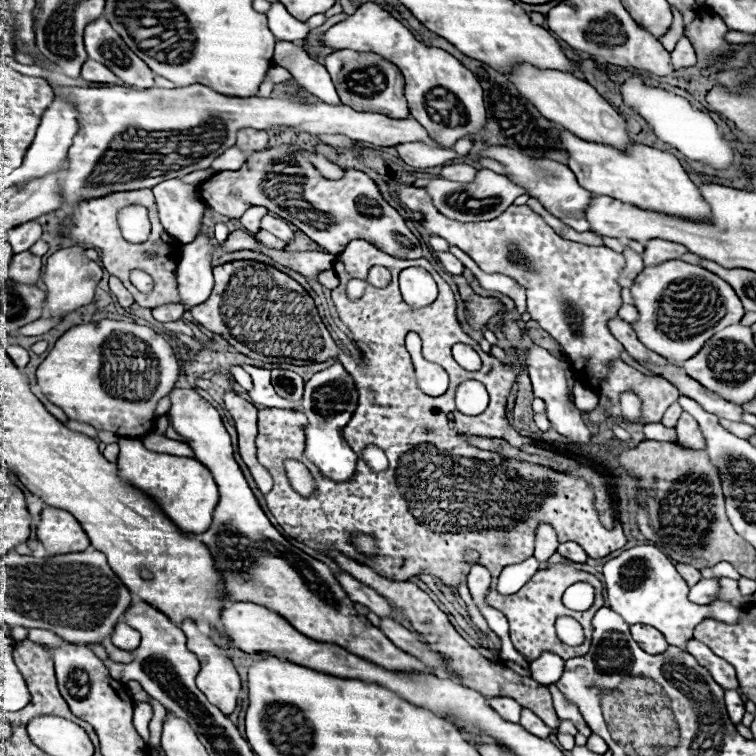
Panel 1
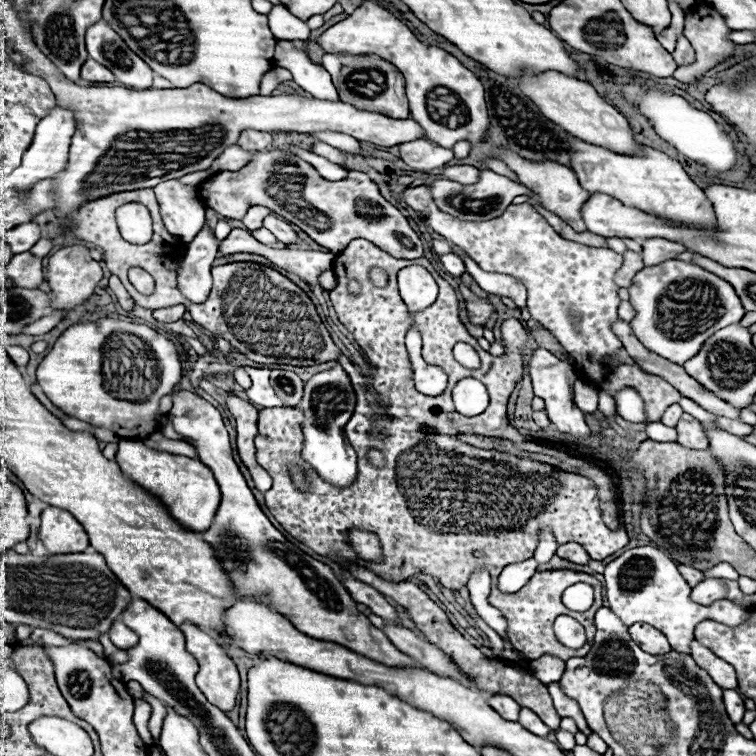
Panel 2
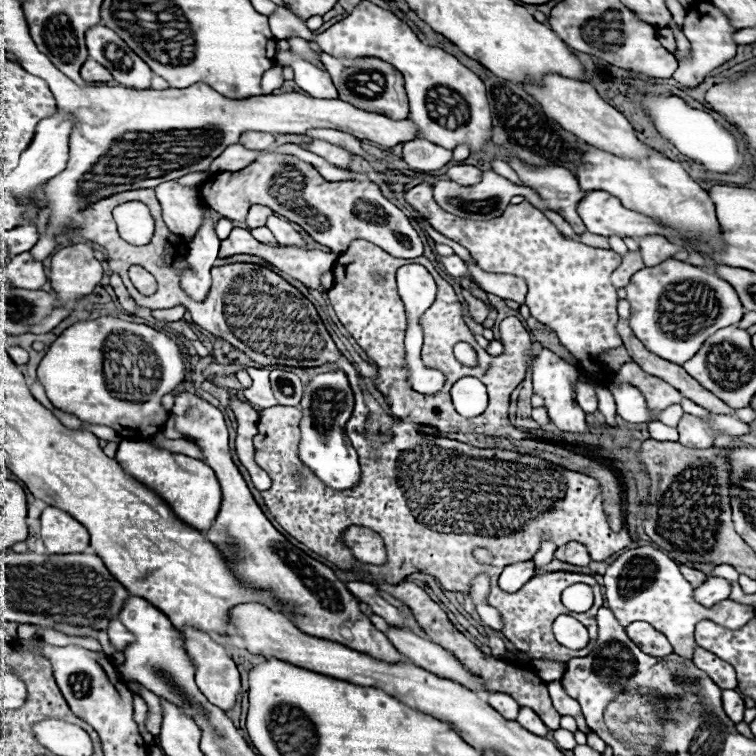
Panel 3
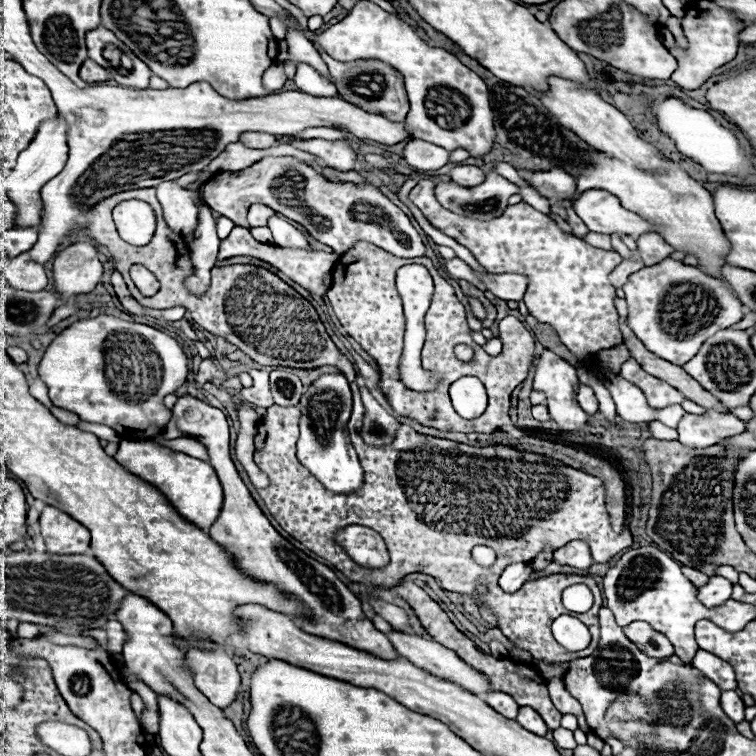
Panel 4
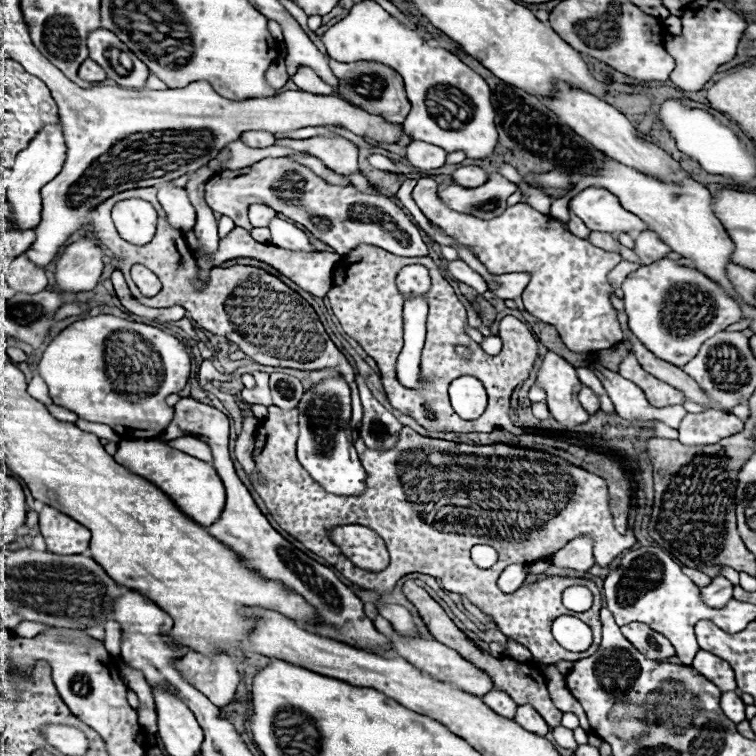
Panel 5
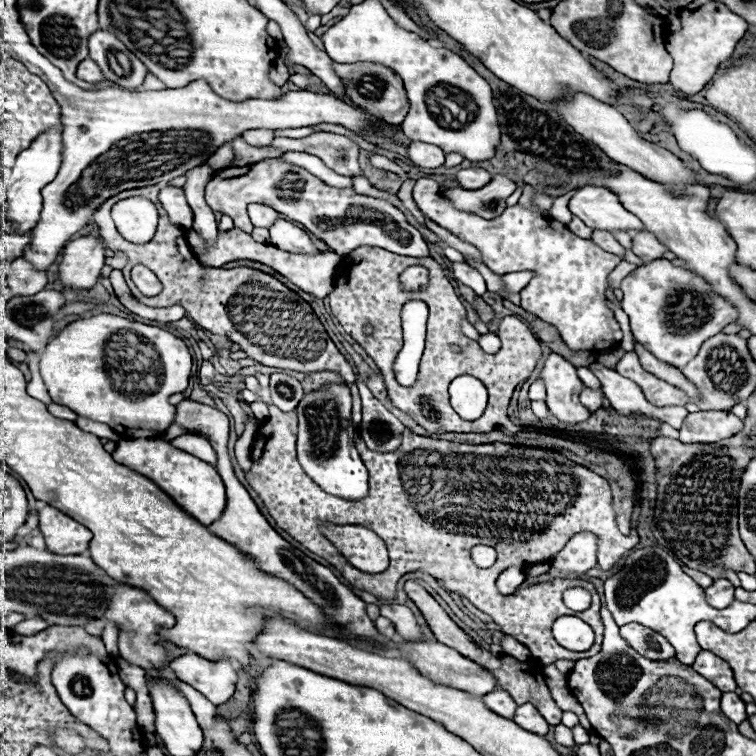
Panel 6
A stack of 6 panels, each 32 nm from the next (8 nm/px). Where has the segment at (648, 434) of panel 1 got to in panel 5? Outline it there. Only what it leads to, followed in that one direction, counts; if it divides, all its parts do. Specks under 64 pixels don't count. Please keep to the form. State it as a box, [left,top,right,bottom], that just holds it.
[653,422,679,439]

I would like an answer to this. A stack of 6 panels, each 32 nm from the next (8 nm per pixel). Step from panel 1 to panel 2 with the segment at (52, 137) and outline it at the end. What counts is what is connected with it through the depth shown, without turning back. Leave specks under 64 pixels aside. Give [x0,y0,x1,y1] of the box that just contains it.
[10,106,74,192]

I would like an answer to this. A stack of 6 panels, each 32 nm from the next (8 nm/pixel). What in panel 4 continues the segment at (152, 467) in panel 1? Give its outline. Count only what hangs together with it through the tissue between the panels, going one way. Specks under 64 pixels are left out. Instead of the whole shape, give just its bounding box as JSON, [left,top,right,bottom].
[114,440,224,530]

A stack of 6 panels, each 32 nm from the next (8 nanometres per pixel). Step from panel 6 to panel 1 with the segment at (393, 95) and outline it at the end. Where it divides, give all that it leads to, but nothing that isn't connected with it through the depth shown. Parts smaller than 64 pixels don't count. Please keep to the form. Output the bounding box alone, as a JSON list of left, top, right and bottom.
[324,52,408,118]

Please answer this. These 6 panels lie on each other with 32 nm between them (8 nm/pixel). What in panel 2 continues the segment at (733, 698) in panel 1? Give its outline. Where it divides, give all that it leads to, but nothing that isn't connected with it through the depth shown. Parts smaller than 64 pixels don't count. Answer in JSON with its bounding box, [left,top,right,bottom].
[724,690,746,724]

